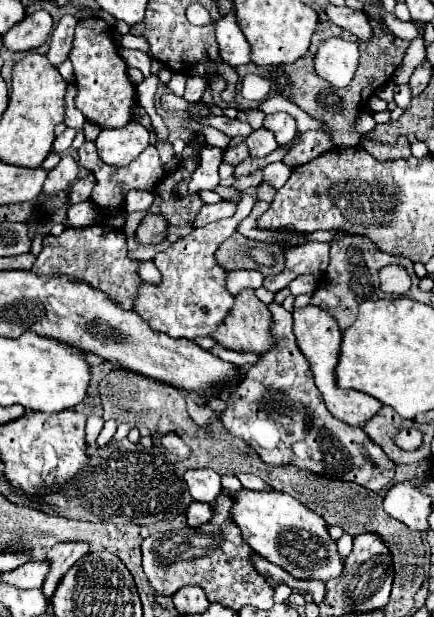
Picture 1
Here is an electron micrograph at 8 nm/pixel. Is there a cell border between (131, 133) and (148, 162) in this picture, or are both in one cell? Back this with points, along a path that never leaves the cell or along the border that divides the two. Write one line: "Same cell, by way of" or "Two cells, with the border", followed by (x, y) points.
Two cells, with the border (95, 141), (99, 159), (111, 167), (131, 165), (134, 158), (137, 158), (152, 145)

